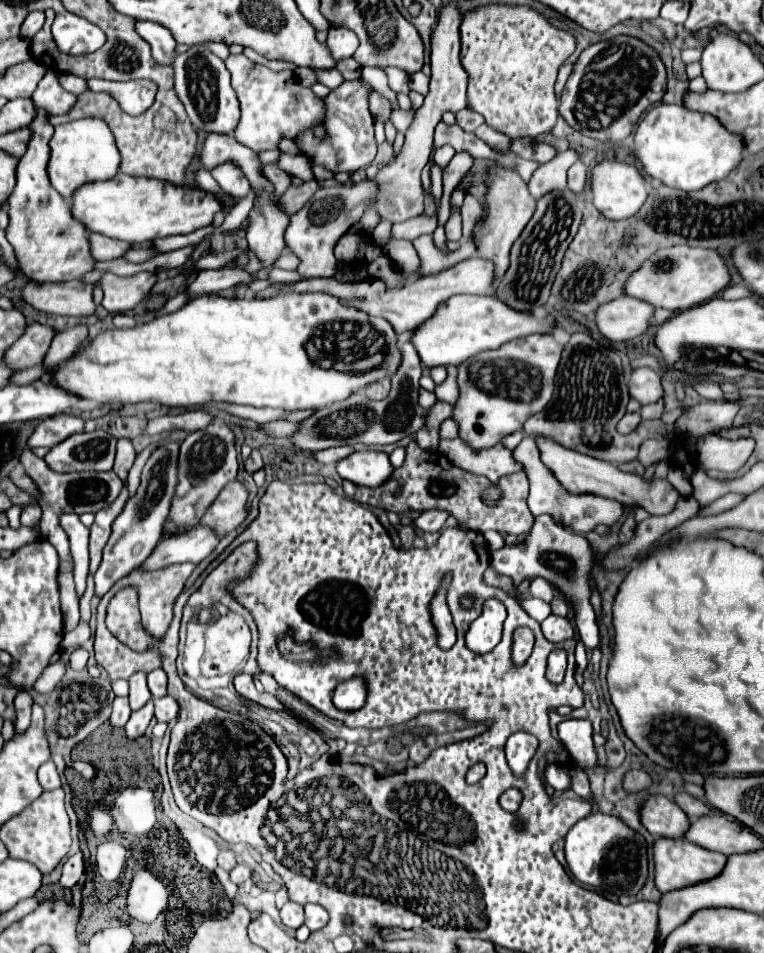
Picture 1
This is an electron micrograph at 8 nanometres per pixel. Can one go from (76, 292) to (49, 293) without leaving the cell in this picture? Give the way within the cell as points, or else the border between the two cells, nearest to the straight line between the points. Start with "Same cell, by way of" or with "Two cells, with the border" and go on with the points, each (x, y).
Same cell, by way of (63, 293)

